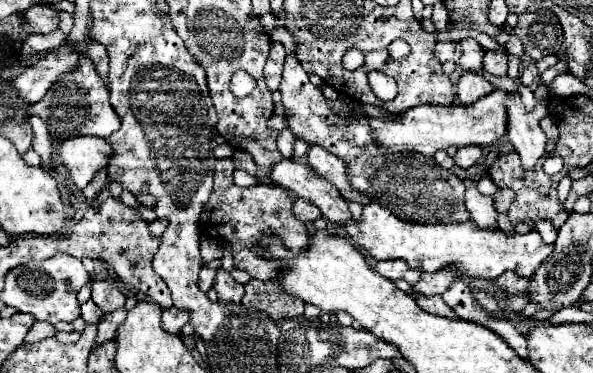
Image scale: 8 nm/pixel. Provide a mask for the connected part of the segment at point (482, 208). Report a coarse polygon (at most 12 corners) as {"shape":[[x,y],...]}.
{"shape":[[466,187],[466,209],[482,229],[498,229],[494,199]]}

